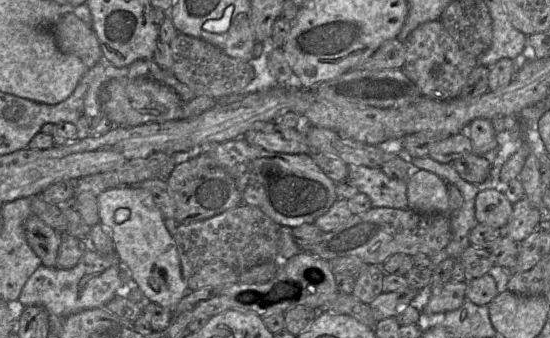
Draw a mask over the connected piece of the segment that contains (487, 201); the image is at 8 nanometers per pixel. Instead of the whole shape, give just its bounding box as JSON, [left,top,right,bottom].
[475,188,513,229]

